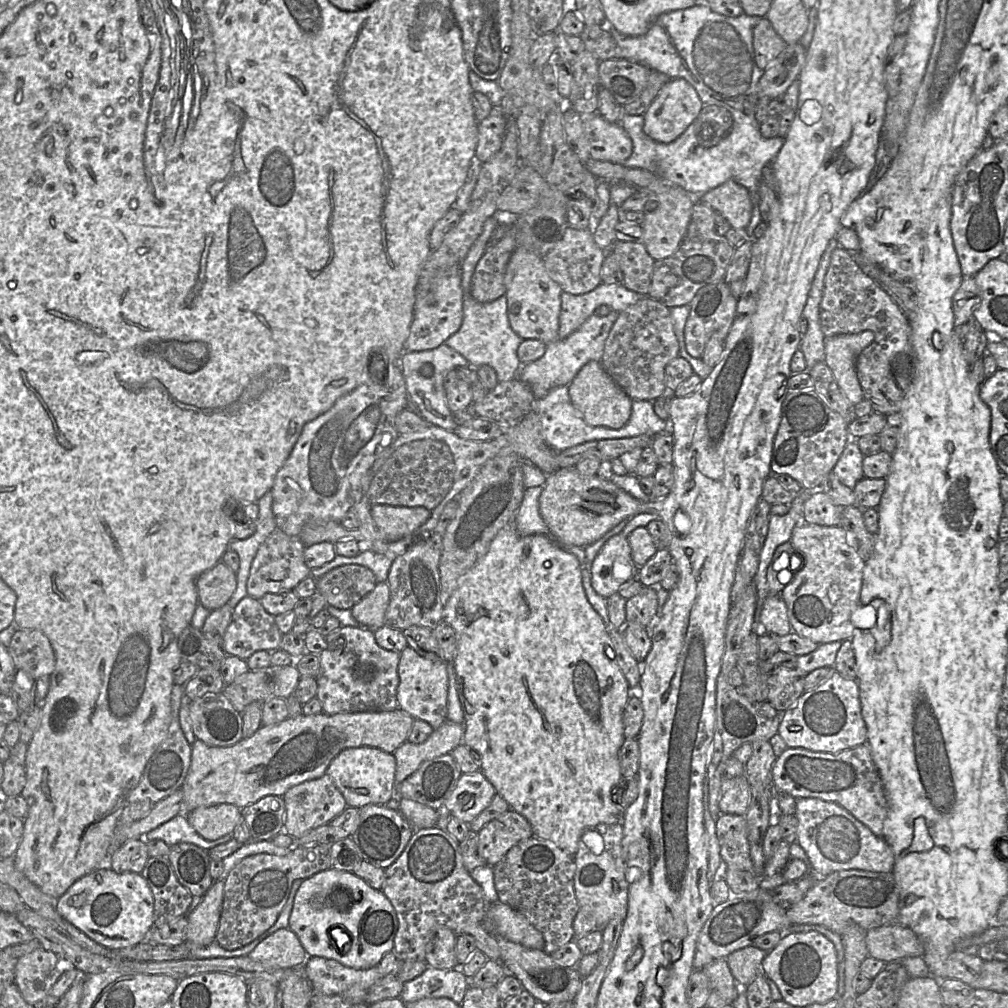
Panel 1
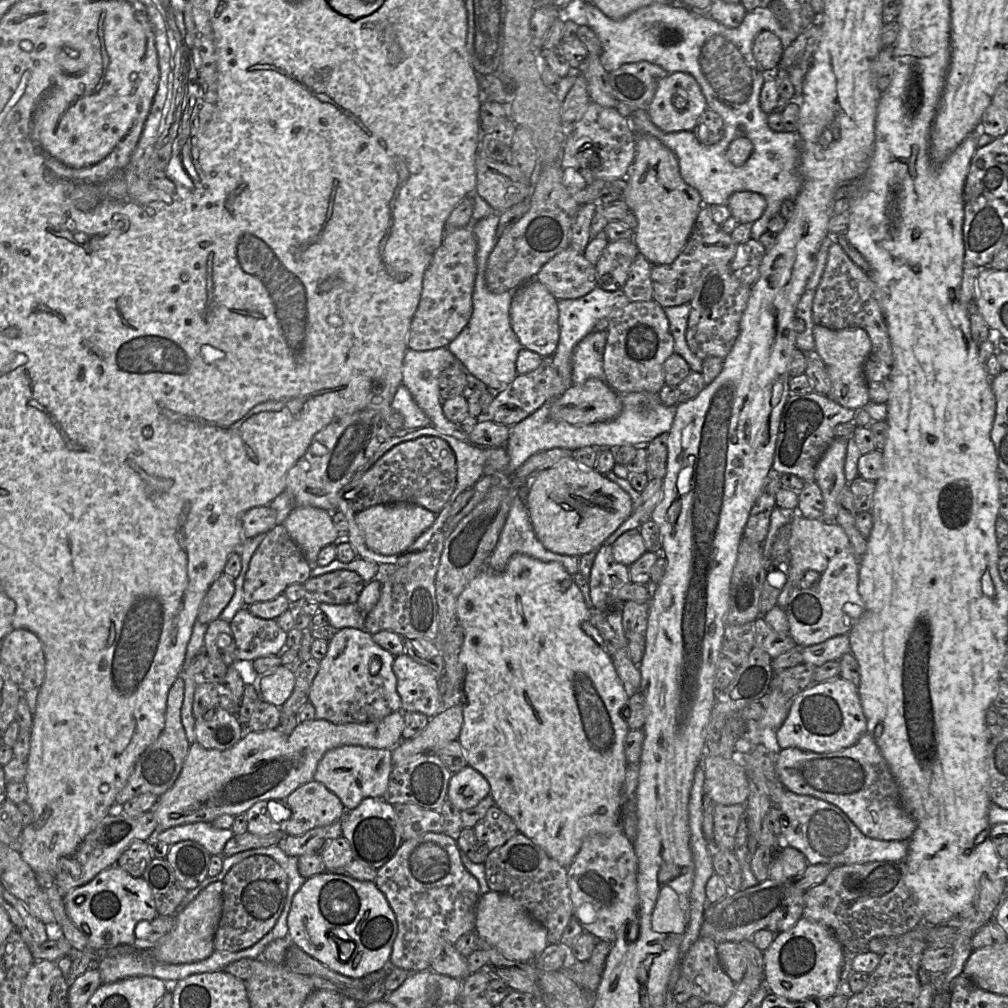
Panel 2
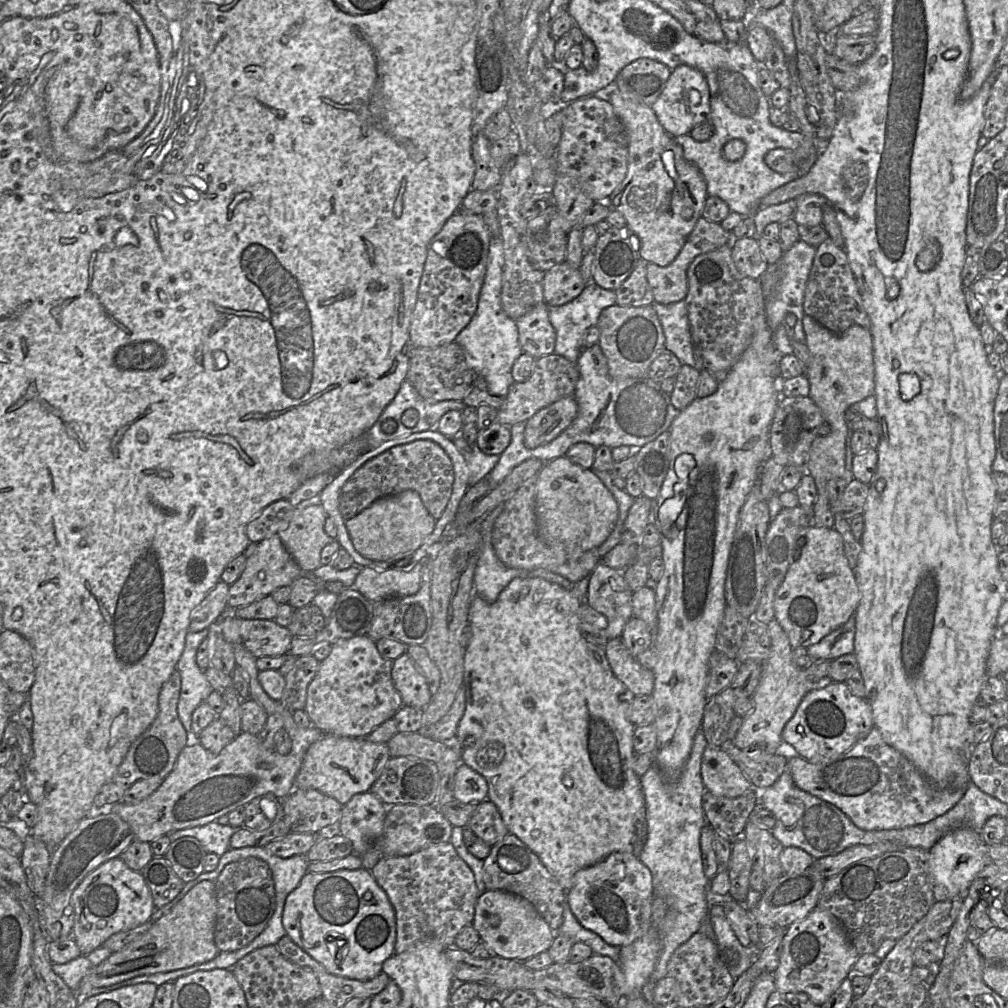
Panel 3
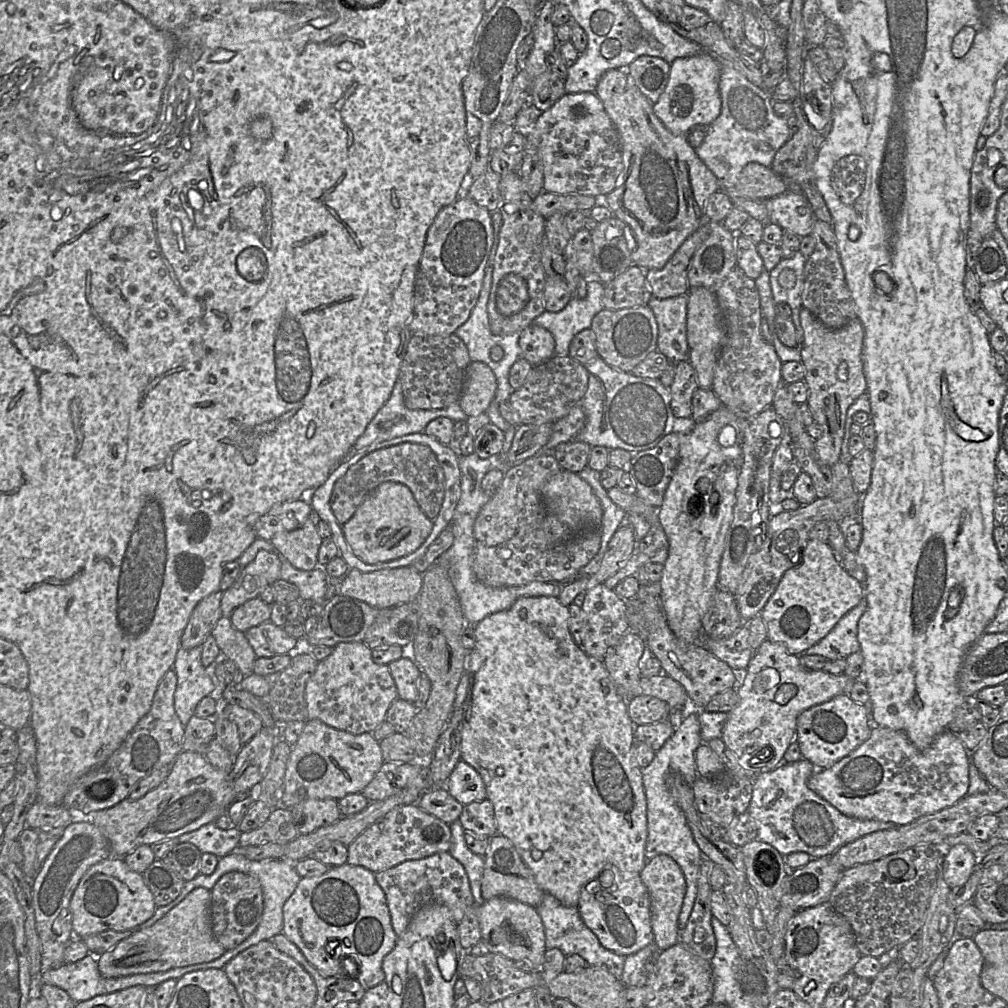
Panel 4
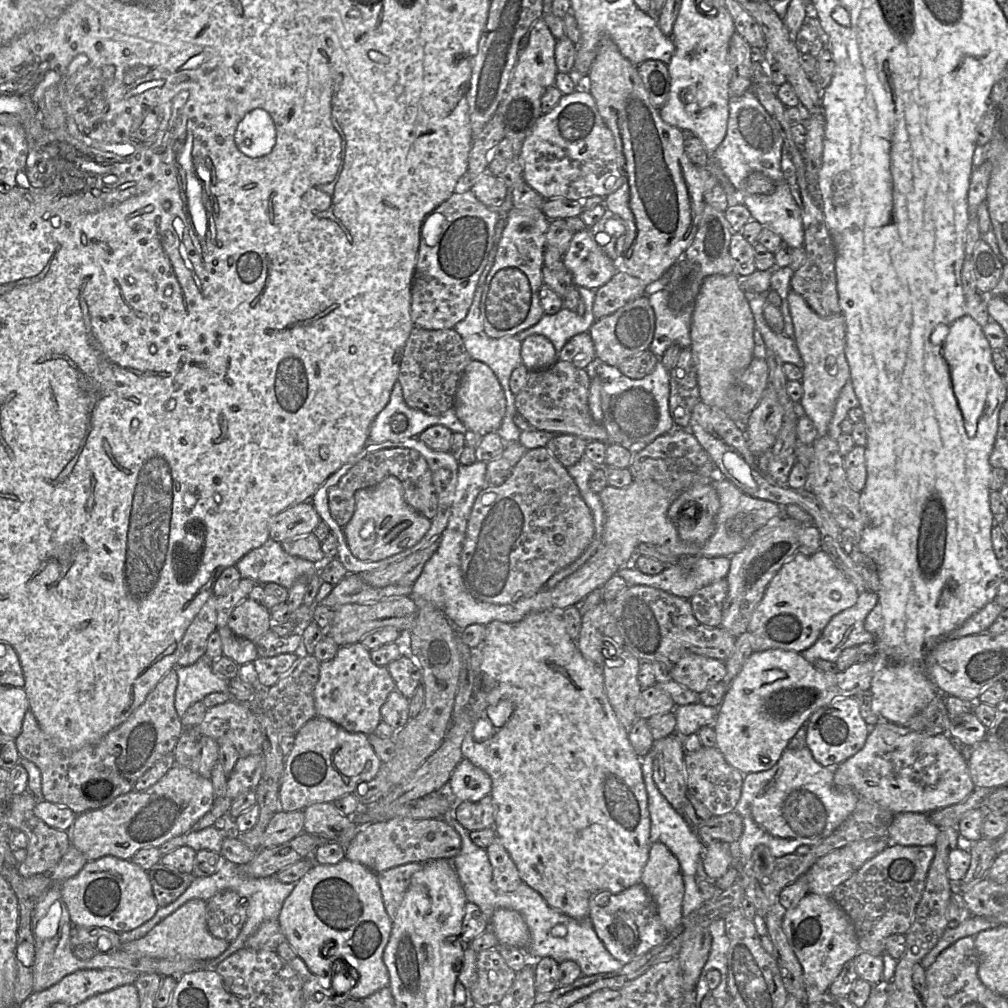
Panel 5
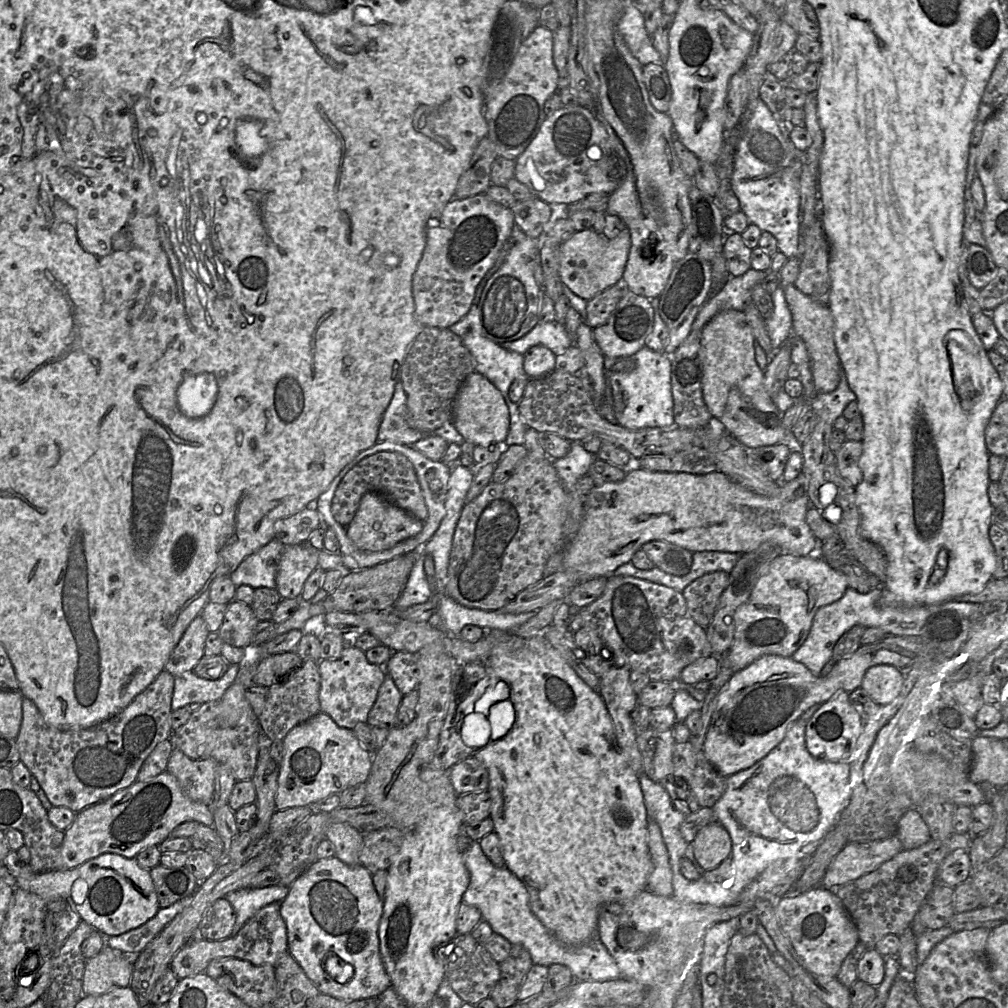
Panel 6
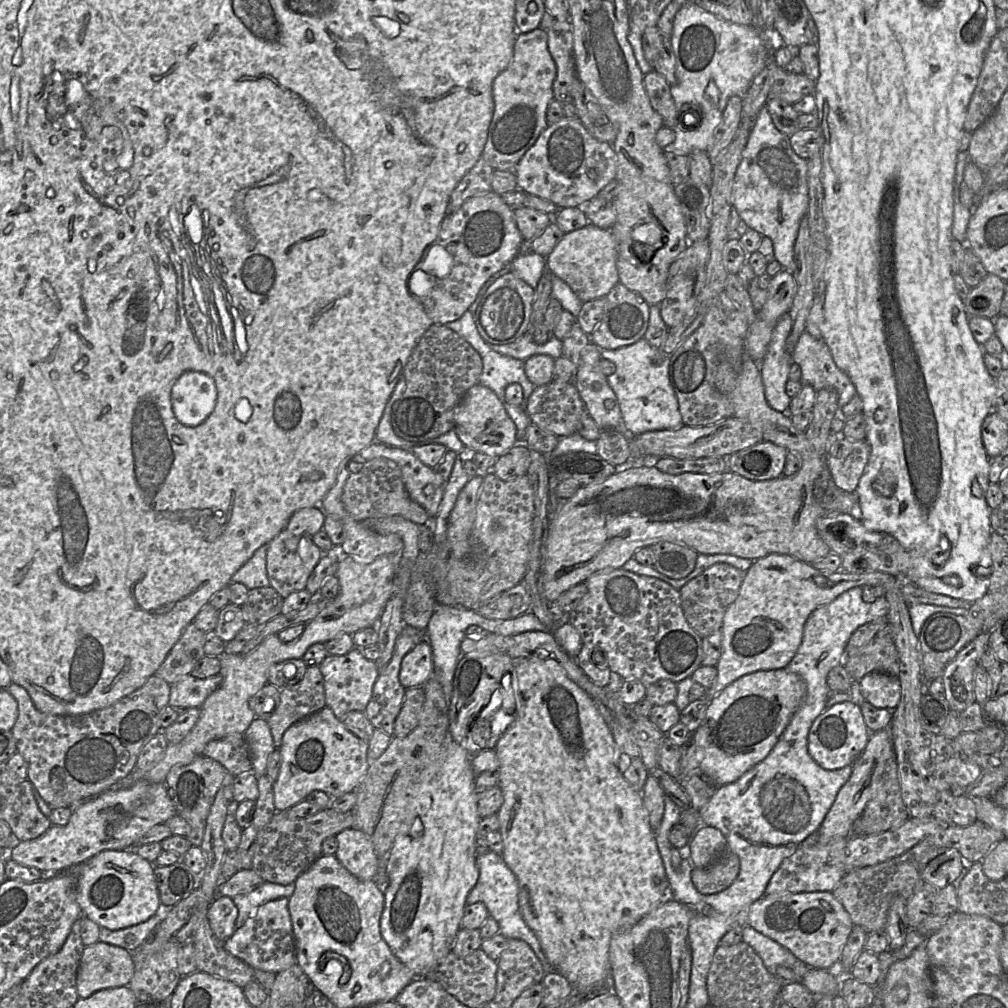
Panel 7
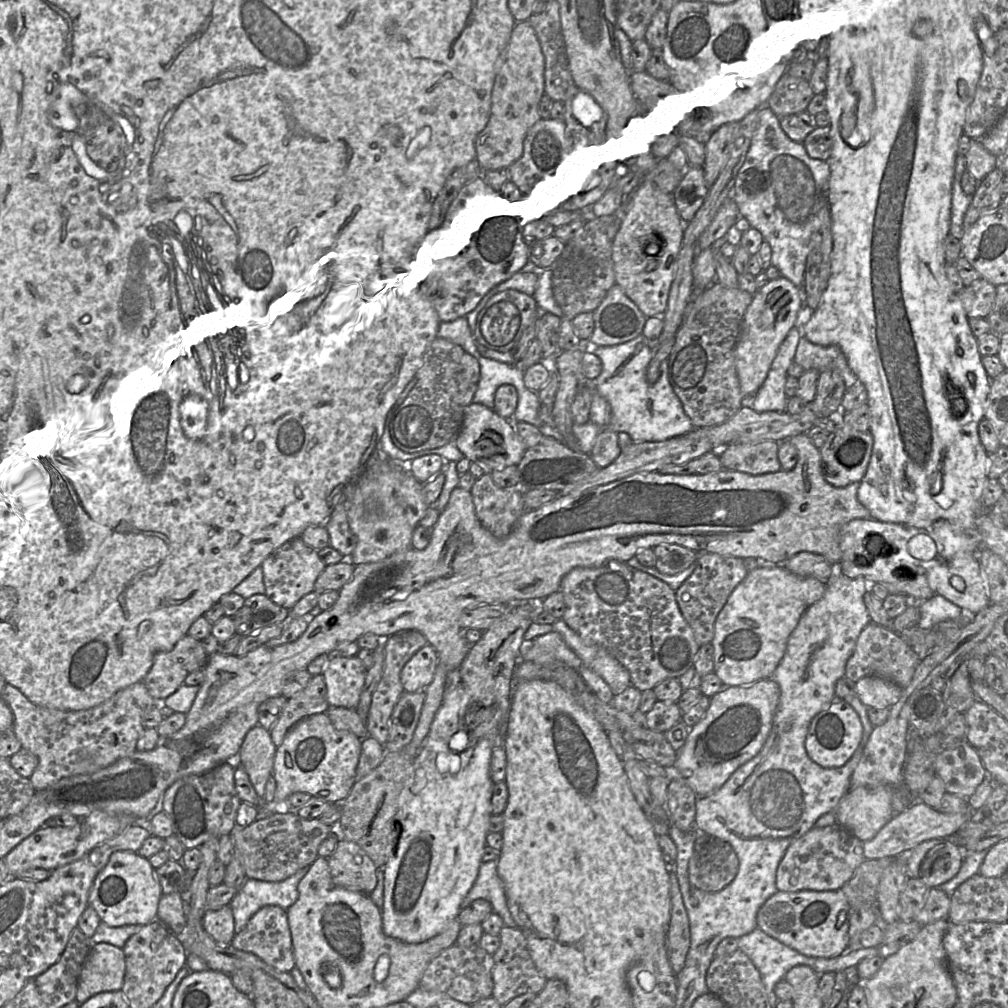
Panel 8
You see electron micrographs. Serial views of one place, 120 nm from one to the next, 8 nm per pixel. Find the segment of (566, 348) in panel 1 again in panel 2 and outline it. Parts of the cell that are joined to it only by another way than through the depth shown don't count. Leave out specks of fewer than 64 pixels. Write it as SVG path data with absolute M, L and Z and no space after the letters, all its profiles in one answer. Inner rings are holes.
M606 330L592 331L576 345L572 356L572 386L591 378L605 381L603 356L606 340Z

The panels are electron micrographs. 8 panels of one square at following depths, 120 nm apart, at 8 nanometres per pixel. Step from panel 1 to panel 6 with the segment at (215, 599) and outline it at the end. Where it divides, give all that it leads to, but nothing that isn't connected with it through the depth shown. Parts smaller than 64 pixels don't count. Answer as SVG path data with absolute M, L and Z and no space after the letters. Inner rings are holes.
M198 615L187 627L164 669L173 676L192 671L205 655L205 643L209 633L205 620Z

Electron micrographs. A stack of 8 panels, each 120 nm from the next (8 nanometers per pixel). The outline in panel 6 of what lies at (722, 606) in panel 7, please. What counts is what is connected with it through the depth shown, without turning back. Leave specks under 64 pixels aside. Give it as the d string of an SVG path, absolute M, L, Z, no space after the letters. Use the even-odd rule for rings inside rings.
M715 571L694 580L682 591L688 613L699 626L706 629L710 625L729 584L729 573Z

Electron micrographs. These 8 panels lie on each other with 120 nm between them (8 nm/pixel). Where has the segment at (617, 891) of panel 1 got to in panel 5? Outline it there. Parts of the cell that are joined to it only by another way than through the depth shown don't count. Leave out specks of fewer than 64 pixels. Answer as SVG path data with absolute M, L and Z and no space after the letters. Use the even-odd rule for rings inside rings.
M641 881L618 894L600 890L594 892L589 898L589 920L607 951L624 965L660 945L668 937L656 905Z

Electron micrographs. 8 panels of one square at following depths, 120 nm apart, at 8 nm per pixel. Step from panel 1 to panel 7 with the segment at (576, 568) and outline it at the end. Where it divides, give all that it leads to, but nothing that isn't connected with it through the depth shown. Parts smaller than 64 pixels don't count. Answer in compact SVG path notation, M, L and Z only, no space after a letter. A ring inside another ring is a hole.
M525 658L520 660L515 660L514 665L511 669L511 687L513 690L513 695L515 698L515 712L513 715L513 721L505 730L505 732L501 735L494 746L494 750L497 754L499 760L499 783L498 787L501 788L503 793L503 804L500 810L497 813L500 828L499 832L503 841L503 851L502 851L502 859L508 868L514 873L517 878L519 885L519 894L518 894L518 903L521 915L527 924L527 926L535 933L537 936L541 949L547 958L550 965L554 968L554 970L558 971L562 974L573 986L574 992L576 994L581 995L582 997L588 997L596 995L600 991L612 991L612 990L604 990L604 987L610 984L610 975L611 975L611 962L609 958L609 945L612 936L618 932L623 932L628 930L632 926L634 926L638 921L640 921L644 916L650 913L653 909L655 909L658 905L660 905L667 897L669 897L669 881L665 872L665 868L662 862L662 858L660 856L655 832L652 830L649 820L648 813L643 804L642 795L640 792L634 790L632 786L625 780L622 776L619 768L617 766L616 760L616 744L613 739L613 734L610 727L607 725L603 717L601 716L596 703L592 697L590 697L584 690L578 687L573 681L571 681L564 669L554 660L546 659L546 660L538 660Z

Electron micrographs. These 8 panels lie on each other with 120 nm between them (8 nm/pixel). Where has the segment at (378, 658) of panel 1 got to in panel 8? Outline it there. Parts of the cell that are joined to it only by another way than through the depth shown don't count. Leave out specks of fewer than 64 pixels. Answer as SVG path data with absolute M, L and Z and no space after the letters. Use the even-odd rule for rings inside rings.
M356 656L330 658L321 674L326 685L329 707L356 709L367 670Z

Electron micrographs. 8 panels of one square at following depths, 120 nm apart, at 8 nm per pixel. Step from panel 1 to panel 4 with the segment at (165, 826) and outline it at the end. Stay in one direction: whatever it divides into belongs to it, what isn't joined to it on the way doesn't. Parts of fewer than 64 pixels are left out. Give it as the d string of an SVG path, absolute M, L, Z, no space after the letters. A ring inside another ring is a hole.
M215 822L208 823L196 831L177 837L177 845L183 842L194 844L203 853L212 853L222 858L239 846L240 832L238 825L222 830Z

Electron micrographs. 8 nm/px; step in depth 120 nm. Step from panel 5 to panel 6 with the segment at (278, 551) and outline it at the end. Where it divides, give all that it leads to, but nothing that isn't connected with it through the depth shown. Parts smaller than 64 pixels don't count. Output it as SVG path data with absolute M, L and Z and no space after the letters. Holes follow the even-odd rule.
M273 539L257 552L246 557L229 576L236 587L249 585L255 590L261 587L276 589L276 575L284 544Z

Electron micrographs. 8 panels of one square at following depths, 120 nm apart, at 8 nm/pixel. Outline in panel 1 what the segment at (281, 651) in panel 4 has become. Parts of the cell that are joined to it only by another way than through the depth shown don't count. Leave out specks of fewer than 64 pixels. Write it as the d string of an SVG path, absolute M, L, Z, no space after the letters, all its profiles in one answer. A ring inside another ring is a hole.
M247 595L233 610L222 649L226 655L247 660L256 651L273 652L278 649L282 635L274 616L264 609L258 599Z

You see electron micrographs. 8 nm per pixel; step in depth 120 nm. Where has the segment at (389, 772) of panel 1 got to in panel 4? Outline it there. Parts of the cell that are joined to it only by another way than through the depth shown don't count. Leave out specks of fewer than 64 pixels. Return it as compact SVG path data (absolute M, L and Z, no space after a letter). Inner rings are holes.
M309 720L306 722L298 742L292 747L278 807L292 808L306 799L334 799L339 801L347 795L363 793L363 790L374 779L384 763L380 742L374 738L373 734L355 735L334 729L319 720Z

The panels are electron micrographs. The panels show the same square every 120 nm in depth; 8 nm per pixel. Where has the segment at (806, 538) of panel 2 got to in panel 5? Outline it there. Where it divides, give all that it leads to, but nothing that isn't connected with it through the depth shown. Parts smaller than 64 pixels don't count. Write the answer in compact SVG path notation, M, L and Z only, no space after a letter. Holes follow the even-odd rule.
M799 547L768 584L748 626L754 652L782 649L798 653L811 647L831 618L854 606L859 591L822 549Z

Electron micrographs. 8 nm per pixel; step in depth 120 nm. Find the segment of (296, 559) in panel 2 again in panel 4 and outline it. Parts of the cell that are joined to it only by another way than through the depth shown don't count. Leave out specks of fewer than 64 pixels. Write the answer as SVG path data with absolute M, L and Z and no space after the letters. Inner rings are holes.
M260 550L256 558L243 568L233 586L224 591L221 600L222 616L230 617L235 608L247 600L259 596L267 586L279 580L281 578L281 557L278 551Z

